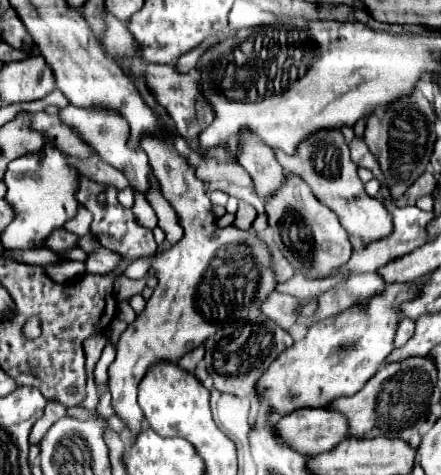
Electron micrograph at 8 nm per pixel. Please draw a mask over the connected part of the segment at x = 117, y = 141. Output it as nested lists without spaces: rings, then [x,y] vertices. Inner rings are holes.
[[[68,104],[66,108],[60,110],[60,118],[62,118],[68,126],[72,126],[72,128],[82,136],[82,140],[86,140],[86,142],[92,146],[92,150],[94,150],[104,162],[108,162],[110,166],[118,168],[118,170],[128,178],[130,186],[132,186],[138,194],[142,194],[142,196],[148,194],[148,190],[150,190],[150,186],[152,186],[152,184],[150,184],[152,168],[150,168],[150,164],[148,164],[148,156],[144,154],[142,148],[136,148],[136,150],[128,148],[128,124],[126,124],[126,120],[124,120],[120,114],[108,112],[108,110],[84,110],[84,108],[76,108],[76,106],[70,106],[70,104]]]

